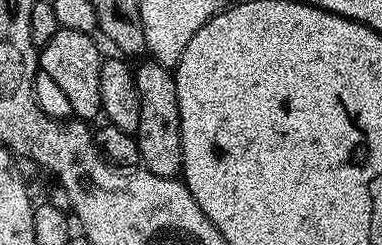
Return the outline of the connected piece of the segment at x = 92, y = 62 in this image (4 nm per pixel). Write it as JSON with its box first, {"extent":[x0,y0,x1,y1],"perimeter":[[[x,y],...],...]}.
{"extent":[37,28,104,123],"perimeter":[[[60,28],[49,43],[42,45],[37,57],[42,73],[49,75],[49,79],[55,80],[61,91],[65,91],[72,114],[88,123],[94,122],[94,117],[98,118],[101,113],[101,67],[104,58],[99,57],[99,45],[95,39],[90,33]]]}

